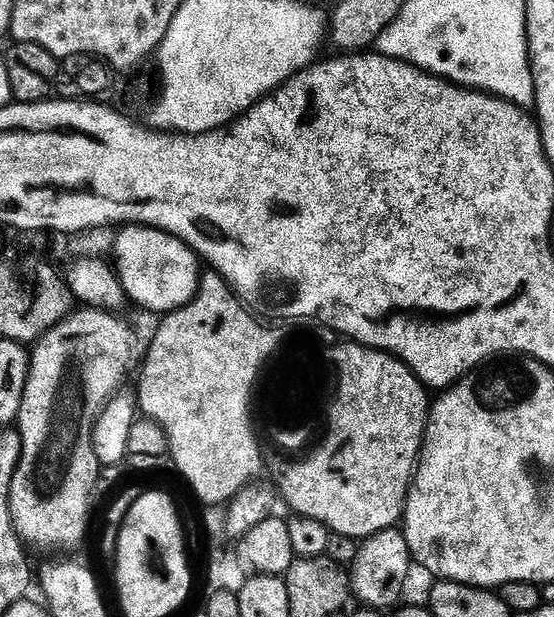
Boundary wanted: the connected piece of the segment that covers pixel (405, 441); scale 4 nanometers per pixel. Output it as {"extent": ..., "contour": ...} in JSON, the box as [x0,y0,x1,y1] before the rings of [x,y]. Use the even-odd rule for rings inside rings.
{"extent":[280,342,430,542],"contour":[[[344,342],[336,344],[340,352],[336,352],[336,364],[340,364],[340,400],[336,400],[336,412],[332,412],[332,436],[328,436],[328,444],[324,444],[324,452],[320,456],[312,456],[308,464],[300,464],[300,468],[292,468],[288,472],[288,480],[284,480],[284,491],[280,494],[283,502],[289,504],[295,515],[305,516],[314,522],[322,522],[322,526],[328,528],[329,533],[340,536],[349,536],[355,542],[363,542],[368,537],[378,534],[387,528],[397,527],[404,515],[404,503],[408,501],[408,491],[412,488],[412,478],[416,474],[416,466],[420,463],[420,447],[424,444],[424,431],[428,425],[428,413],[430,411],[430,392],[424,387],[424,383],[413,374],[412,371],[400,361],[397,356],[388,352],[380,352],[377,348],[367,348],[364,344],[355,344],[347,348]]]}

